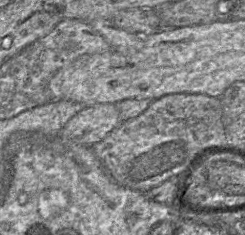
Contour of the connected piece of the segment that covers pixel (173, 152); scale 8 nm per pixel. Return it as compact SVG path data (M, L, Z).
M179 93L152 101L142 114L121 122L91 148L119 185L147 192L167 179L175 178L201 149L226 144L220 98Z

